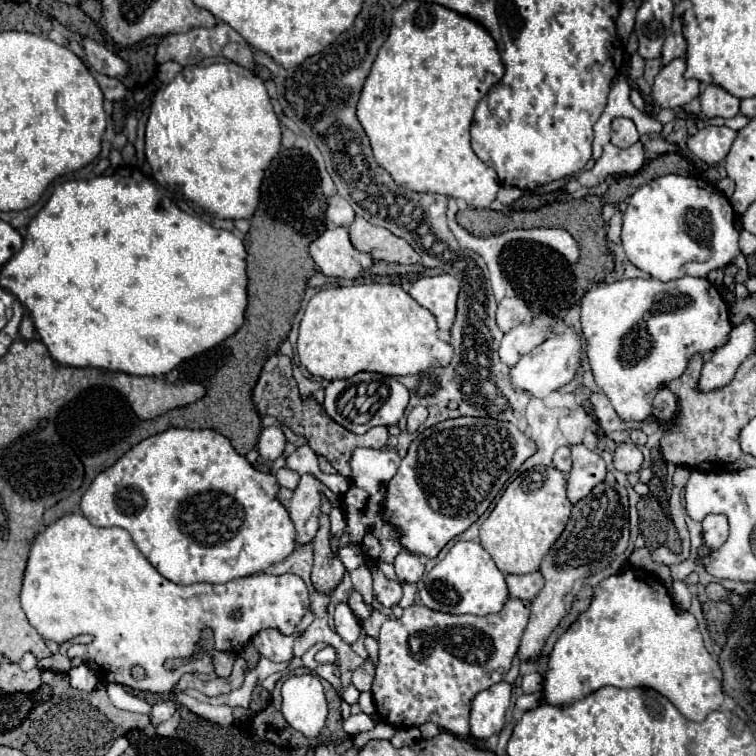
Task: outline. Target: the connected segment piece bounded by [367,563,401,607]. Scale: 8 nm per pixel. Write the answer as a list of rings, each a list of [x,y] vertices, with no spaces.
[[[367,563],[367,565],[369,565],[369,569],[371,569],[371,573],[373,573],[373,591],[375,591],[377,601],[379,601],[381,605],[385,605],[385,607],[397,605],[397,603],[401,601],[401,583],[393,581],[393,579],[387,579],[387,577],[379,571],[379,567],[375,567],[375,565],[371,565],[371,563]]]

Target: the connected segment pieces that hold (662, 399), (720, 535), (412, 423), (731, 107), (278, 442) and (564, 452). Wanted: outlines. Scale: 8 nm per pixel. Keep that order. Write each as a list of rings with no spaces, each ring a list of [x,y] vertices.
[[[663,387],[659,389],[655,399],[653,399],[653,415],[657,417],[659,423],[667,423],[671,421],[671,417],[677,411],[676,397],[667,389]]]
[[[707,515],[703,519],[703,539],[705,539],[705,547],[715,551],[719,549],[725,539],[727,539],[727,533],[729,533],[729,527],[727,527],[727,519],[723,515]]]
[[[415,407],[411,413],[409,413],[409,417],[407,417],[407,431],[417,431],[419,429],[419,425],[423,425],[425,423],[425,419],[427,419],[427,407]]]
[[[707,85],[699,95],[705,117],[735,117],[739,113],[739,99],[717,85]]]
[[[265,427],[259,435],[257,451],[265,461],[275,461],[285,449],[285,435],[279,427]]]
[[[559,447],[553,455],[553,467],[559,469],[561,473],[571,471],[571,457],[569,457],[569,447]]]

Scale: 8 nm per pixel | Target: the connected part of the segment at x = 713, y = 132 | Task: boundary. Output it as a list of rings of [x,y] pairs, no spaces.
[[[705,127],[705,129],[699,129],[695,135],[691,135],[685,147],[687,147],[687,151],[691,151],[701,161],[705,161],[709,165],[715,165],[721,159],[725,159],[725,155],[731,149],[733,139],[735,139],[733,129]]]

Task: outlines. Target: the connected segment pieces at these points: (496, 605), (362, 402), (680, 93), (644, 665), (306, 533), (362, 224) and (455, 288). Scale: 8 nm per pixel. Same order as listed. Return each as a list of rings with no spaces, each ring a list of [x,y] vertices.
[[[457,541],[443,561],[439,561],[429,575],[419,583],[419,599],[425,607],[451,615],[489,615],[499,613],[507,601],[505,575],[495,567],[491,555],[473,541]]]
[[[357,373],[349,379],[335,379],[325,387],[325,411],[327,415],[353,433],[365,433],[375,425],[397,425],[409,403],[407,387],[395,377],[381,373]]]
[[[675,59],[659,71],[651,87],[651,99],[653,99],[651,113],[659,113],[661,109],[683,107],[699,95],[699,81],[685,79],[683,71],[685,71],[683,59]]]
[[[627,567],[621,573],[603,579],[595,587],[589,609],[581,613],[579,619],[557,639],[545,673],[545,701],[551,705],[569,705],[605,685],[613,685],[617,689],[655,689],[665,695],[681,715],[697,723],[723,703],[721,669],[703,645],[697,619],[691,613],[677,613],[665,585],[651,573],[641,573],[637,567]]]
[[[303,475],[299,487],[295,489],[291,503],[287,505],[289,517],[295,525],[297,545],[307,545],[313,541],[319,527],[319,493],[323,495],[323,485],[313,475]]]
[[[355,217],[349,225],[349,237],[357,251],[371,255],[375,261],[389,261],[389,263],[417,263],[419,255],[403,241],[395,237],[391,231],[383,227],[373,227],[363,217]]]
[[[447,273],[435,277],[421,277],[411,283],[409,295],[437,319],[441,331],[449,331],[455,321],[455,301],[459,293],[459,281]]]

